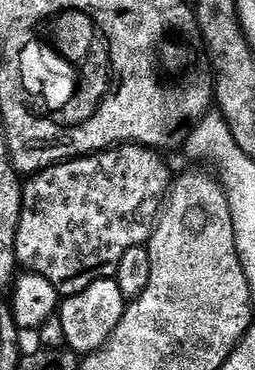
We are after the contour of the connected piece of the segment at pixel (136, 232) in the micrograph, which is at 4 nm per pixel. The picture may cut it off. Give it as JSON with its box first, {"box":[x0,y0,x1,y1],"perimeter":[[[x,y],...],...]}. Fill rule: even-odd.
{"box":[16,144,172,289],"perimeter":[[[122,144],[117,148],[102,148],[99,154],[88,154],[67,161],[58,161],[46,170],[41,170],[25,179],[22,188],[20,224],[16,232],[16,256],[18,257],[18,265],[23,271],[44,276],[44,280],[48,280],[53,284],[68,280],[68,278],[76,278],[76,276],[80,276],[84,272],[84,289],[88,288],[94,281],[113,279],[117,272],[117,266],[124,257],[124,252],[127,252],[133,246],[138,246],[138,240],[144,240],[144,236],[150,236],[154,233],[155,225],[160,217],[160,211],[164,206],[164,199],[172,186],[170,170],[166,167],[165,160],[158,155],[161,153],[157,149],[137,144]]]}

